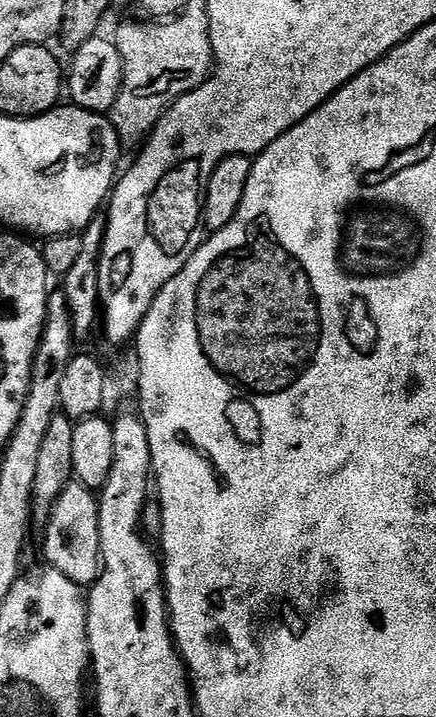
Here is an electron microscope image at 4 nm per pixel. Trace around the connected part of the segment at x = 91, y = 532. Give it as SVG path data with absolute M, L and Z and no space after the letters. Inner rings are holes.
M79 482L68 484L52 507L52 517L43 529L44 556L54 570L66 574L70 582L91 586L100 576L100 539L98 538L98 510L100 501L97 493Z

